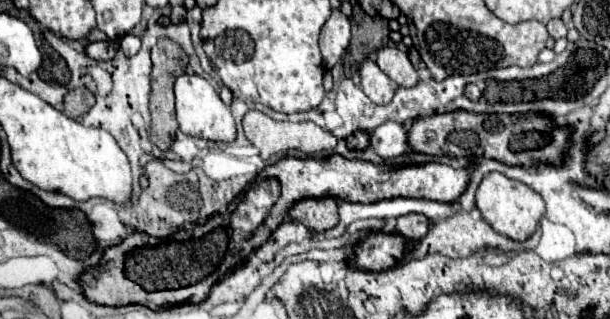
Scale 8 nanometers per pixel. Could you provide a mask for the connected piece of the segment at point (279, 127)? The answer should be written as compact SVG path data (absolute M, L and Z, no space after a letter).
M249 110L243 116L243 130L245 130L247 140L253 146L259 148L263 160L267 160L271 154L285 152L289 148L297 148L297 150L301 150L305 154L319 154L323 150L333 150L337 146L337 138L331 132L319 128L313 122L297 122L297 124L293 124L293 122L277 122L277 120L269 118L269 116L265 116L259 110Z

